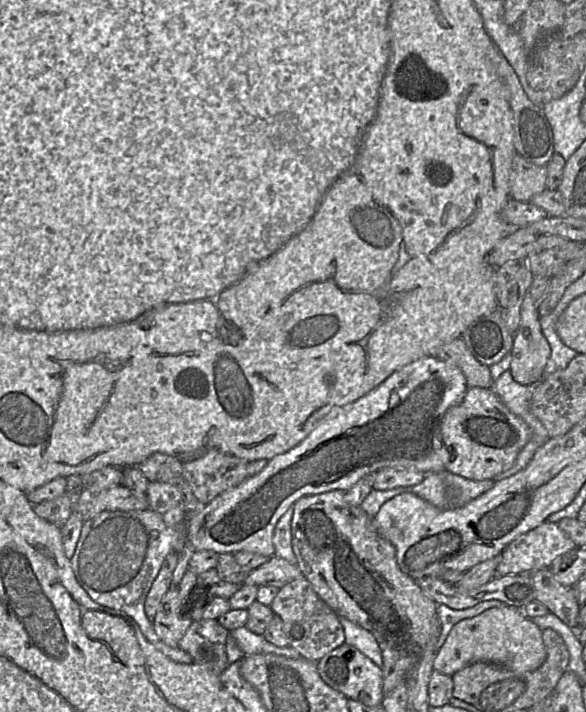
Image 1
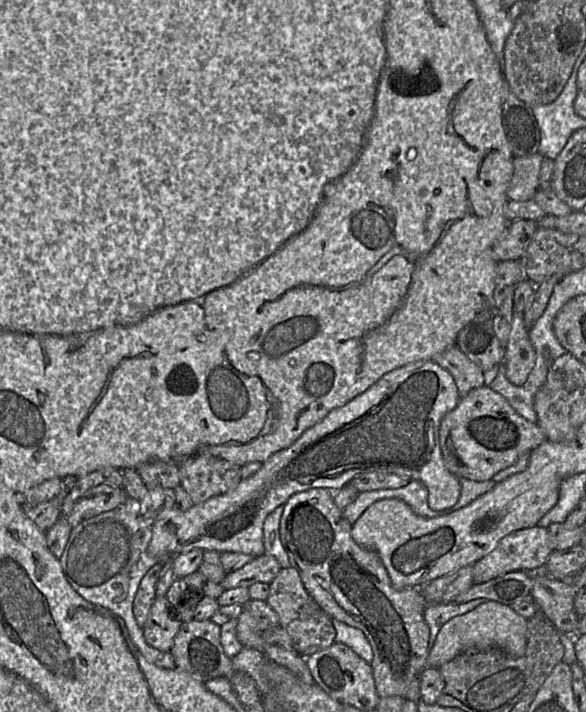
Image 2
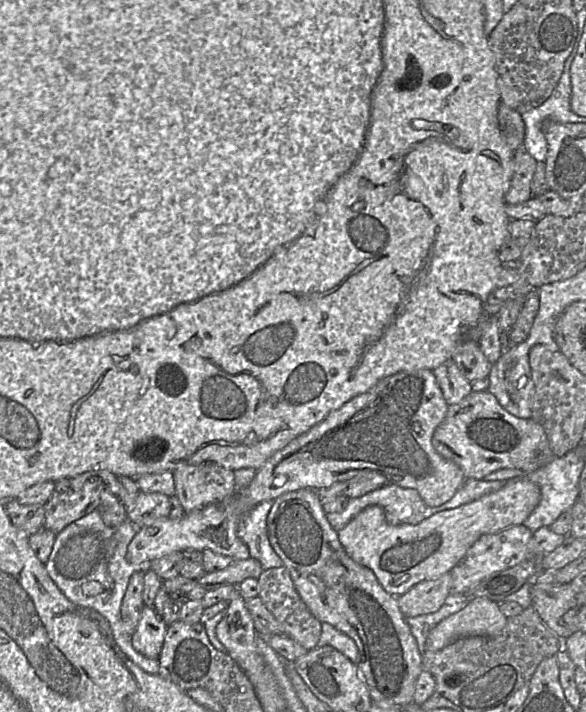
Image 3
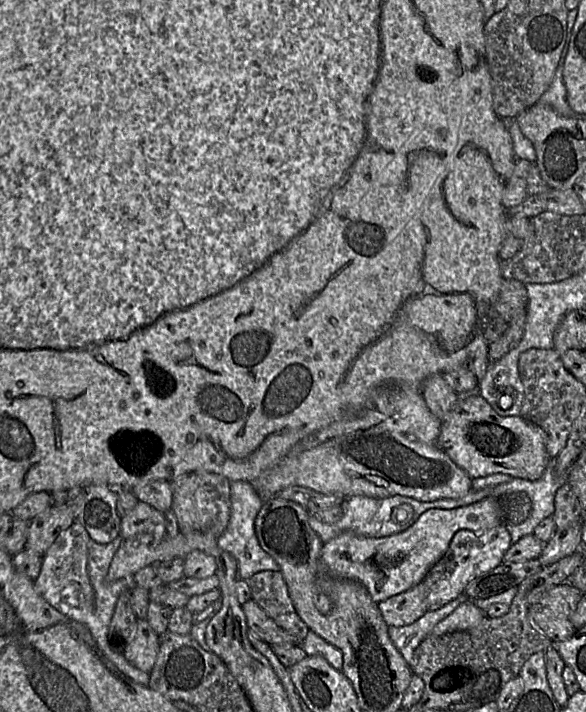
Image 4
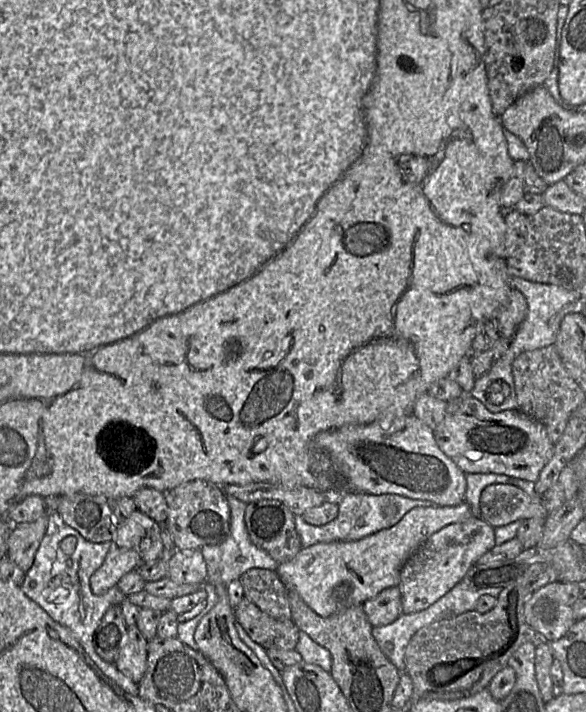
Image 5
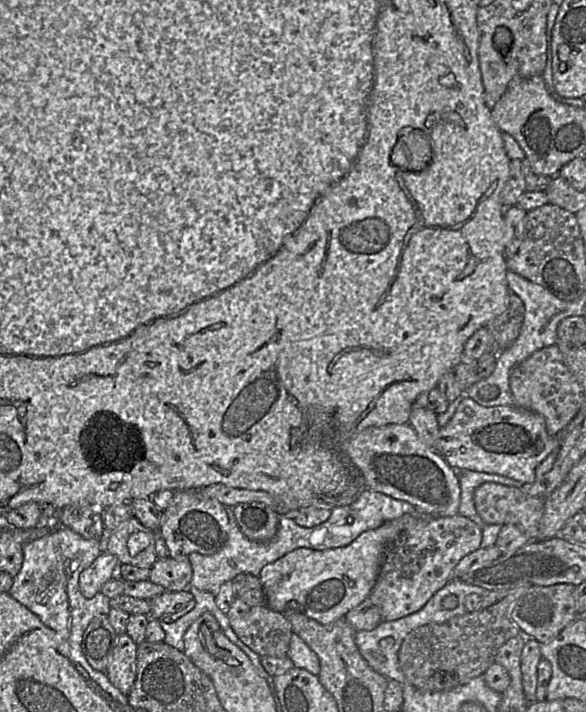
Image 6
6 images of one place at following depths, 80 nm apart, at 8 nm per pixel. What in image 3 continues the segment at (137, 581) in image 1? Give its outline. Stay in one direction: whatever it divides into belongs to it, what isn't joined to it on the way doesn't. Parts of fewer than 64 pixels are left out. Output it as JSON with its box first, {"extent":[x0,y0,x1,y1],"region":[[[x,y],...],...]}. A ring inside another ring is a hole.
{"extent":[44,510,158,674],"region":[[[95,510],[56,534],[51,554],[44,565],[50,578],[71,602],[93,609],[108,620],[115,644],[132,662],[149,674],[158,674],[158,659],[147,658],[133,648],[132,633],[124,630],[120,613],[129,580],[142,568],[134,567],[126,559],[128,546],[137,531],[138,527],[128,519],[118,527],[108,527]]]}

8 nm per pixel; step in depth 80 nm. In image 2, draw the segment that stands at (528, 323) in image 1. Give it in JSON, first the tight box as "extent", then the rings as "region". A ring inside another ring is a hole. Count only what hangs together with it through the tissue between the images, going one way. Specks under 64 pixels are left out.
{"extent":[504,313,537,386],"region":[[[524,313],[513,315],[504,357],[506,377],[516,386],[522,386],[526,382],[535,366],[537,356],[523,317]]]}

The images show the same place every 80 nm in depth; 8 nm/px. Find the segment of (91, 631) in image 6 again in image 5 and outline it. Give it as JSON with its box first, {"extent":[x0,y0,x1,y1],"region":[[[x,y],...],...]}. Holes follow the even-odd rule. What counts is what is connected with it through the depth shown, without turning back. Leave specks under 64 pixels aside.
{"extent":[93,604,128,663],"region":[[[121,604],[111,607],[103,616],[93,635],[93,645],[97,655],[107,663],[114,663],[125,645],[128,626]]]}

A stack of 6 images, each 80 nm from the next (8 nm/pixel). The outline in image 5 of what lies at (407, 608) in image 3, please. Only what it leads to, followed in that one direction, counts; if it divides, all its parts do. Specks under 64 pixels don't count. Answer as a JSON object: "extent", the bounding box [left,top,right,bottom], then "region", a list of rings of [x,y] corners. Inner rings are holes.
{"extent":[362,586,403,627],"region":[[[397,586],[384,589],[362,607],[373,627],[390,624],[403,614],[401,592]]]}

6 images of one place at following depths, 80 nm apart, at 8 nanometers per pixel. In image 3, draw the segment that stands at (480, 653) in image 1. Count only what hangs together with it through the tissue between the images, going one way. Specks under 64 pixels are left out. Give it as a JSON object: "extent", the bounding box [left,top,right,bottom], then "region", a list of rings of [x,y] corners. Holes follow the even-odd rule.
{"extent":[425,597,508,650],"region":[[[485,597],[473,598],[462,610],[448,616],[429,632],[425,650],[441,650],[462,637],[499,634],[508,620],[499,605]]]}

